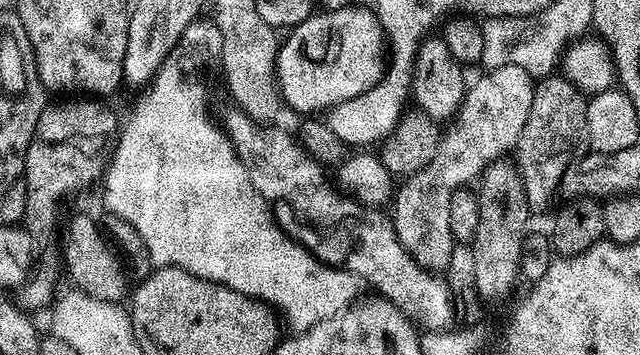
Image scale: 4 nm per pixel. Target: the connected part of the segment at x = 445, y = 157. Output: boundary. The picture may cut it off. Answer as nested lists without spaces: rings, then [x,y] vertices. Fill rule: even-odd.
[[[504,65],[503,67],[492,67],[489,68],[478,80],[471,82],[466,88],[466,96],[462,98],[462,104],[460,109],[456,114],[454,114],[453,119],[449,120],[448,126],[450,127],[441,132],[440,138],[438,140],[438,152],[433,161],[430,162],[428,166],[424,169],[420,169],[415,173],[415,175],[409,176],[405,180],[406,183],[397,188],[396,194],[392,199],[392,213],[400,213],[400,221],[402,221],[402,215],[418,215],[418,217],[412,217],[416,221],[422,219],[422,225],[424,225],[424,235],[451,235],[450,226],[448,225],[448,201],[450,200],[450,192],[461,187],[463,185],[470,185],[475,182],[481,176],[482,170],[489,165],[489,163],[494,163],[495,160],[509,156],[513,152],[514,148],[518,146],[518,138],[520,133],[524,129],[524,121],[528,121],[528,113],[532,110],[532,97],[534,96],[534,89],[536,86],[535,76],[528,74],[524,69],[520,69],[520,65]]]

